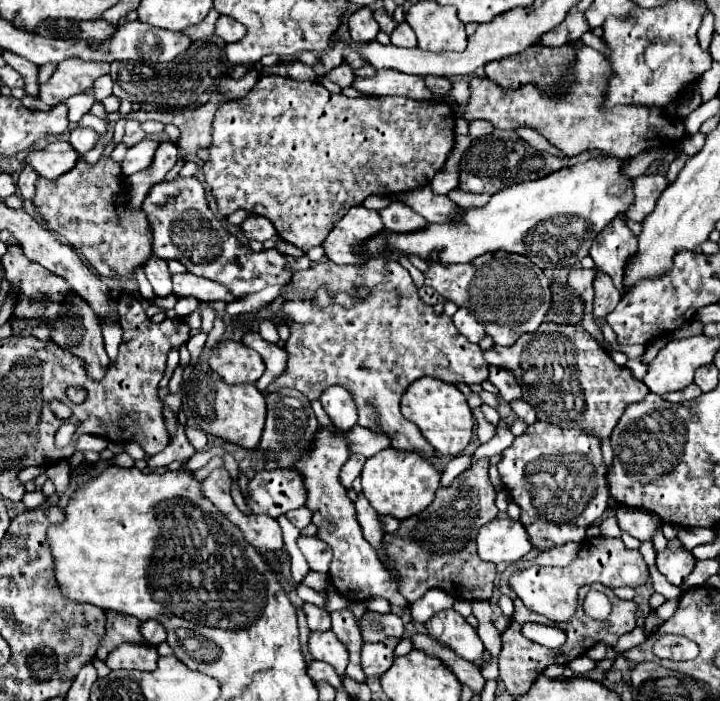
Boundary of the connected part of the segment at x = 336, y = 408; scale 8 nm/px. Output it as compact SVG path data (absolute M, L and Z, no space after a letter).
M329 387L321 395L321 405L339 431L349 431L357 423L353 397L343 387Z

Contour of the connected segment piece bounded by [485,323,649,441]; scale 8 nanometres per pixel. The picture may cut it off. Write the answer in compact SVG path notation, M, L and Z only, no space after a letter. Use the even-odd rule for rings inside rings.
M543 323L535 333L521 335L513 347L485 351L485 361L515 375L523 389L523 401L535 409L539 421L549 421L559 427L571 427L571 421L577 421L579 429L601 441L611 437L625 407L641 401L649 393L645 383L635 379L627 367L613 363L603 347L581 325ZM557 371L559 383L555 385ZM569 393L575 397L569 397Z

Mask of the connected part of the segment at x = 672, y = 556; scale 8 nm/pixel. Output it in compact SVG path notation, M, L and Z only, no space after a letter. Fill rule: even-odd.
M671 539L663 551L657 553L657 569L673 583L683 585L695 567L695 557L683 547L679 539Z

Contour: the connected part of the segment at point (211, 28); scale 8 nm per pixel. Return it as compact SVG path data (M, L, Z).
M213 9L213 11L209 11L209 15L207 15L201 23L197 23L197 25L193 25L193 27L187 27L187 29L185 29L185 35L189 35L191 41L207 39L207 37L211 37L211 35L215 33L215 21L217 21L217 19L219 19L219 13Z

